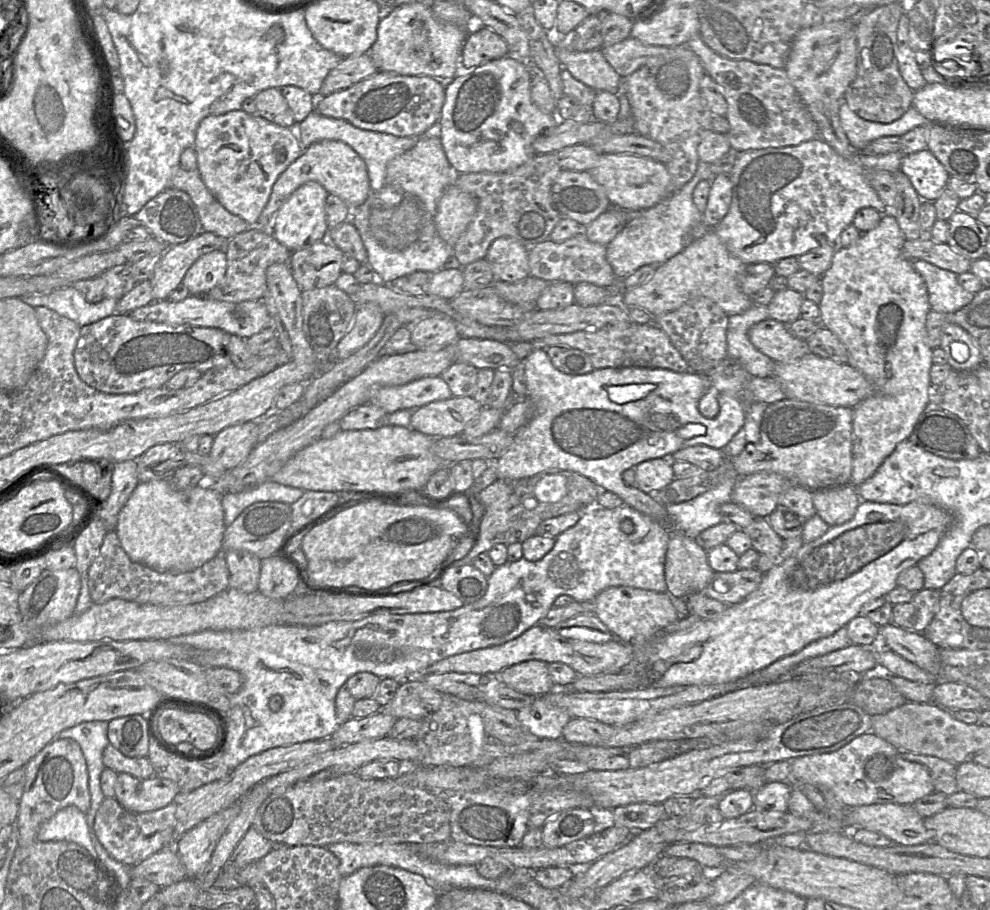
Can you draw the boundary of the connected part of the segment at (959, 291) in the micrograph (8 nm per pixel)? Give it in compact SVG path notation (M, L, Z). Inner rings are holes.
M924 260L913 263L915 270L923 277L929 295L930 309L934 312L952 313L969 304L974 295L958 282L958 275L941 269Z

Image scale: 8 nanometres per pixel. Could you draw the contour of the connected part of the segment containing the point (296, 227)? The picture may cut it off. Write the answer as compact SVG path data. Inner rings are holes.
M308 181L298 187L279 208L271 224L271 233L291 253L327 239L329 227L325 204L328 194L320 183Z

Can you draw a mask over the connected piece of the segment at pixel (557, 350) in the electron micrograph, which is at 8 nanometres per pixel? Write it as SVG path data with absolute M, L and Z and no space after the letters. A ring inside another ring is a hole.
M566 346L546 348L552 365L568 375L583 375L594 370L589 356L581 350Z

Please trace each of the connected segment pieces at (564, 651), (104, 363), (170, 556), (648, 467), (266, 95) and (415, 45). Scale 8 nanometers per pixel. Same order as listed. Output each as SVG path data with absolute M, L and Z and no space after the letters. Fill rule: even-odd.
M536 624L520 636L503 644L464 652L440 660L419 672L415 678L448 672L499 674L512 665L529 660L540 660L545 663L561 662L572 667L578 675L597 676L607 671L619 671L631 659L632 648L629 645L624 645L613 640L605 643L592 643L566 638L559 635L551 627Z
M112 314L81 328L74 351L75 369L86 384L106 394L130 394L142 389L159 388L184 369L196 369L203 374L213 367L232 363L224 350L227 334L217 328L137 321L129 314Z
M168 480L138 483L119 513L115 532L120 544L133 562L157 572L185 573L210 561L222 549L226 525L221 495L204 482L187 490L174 489Z
M655 458L635 466L636 487L654 495L664 489L675 479L672 461L667 458Z
M268 88L254 96L256 114L282 127L291 128L295 120L280 88Z
M421 3L405 4L396 7L379 21L377 38L369 54L378 71L430 76L448 82L456 77L458 61L468 34L466 28L441 21L429 7Z

